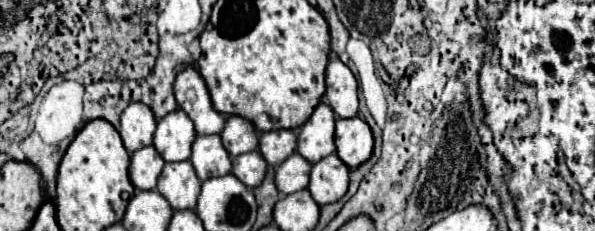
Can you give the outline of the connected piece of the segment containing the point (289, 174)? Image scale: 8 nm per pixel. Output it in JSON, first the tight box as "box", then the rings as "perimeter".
{"box":[276,152,312,194],"perimeter":[[[294,152],[276,170],[278,190],[284,192],[284,194],[304,190],[308,186],[308,182],[310,182],[310,170],[312,170],[312,164],[306,158],[300,158],[300,154]]]}

